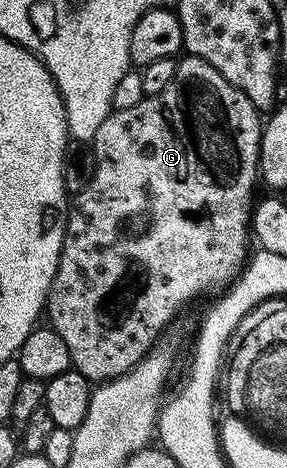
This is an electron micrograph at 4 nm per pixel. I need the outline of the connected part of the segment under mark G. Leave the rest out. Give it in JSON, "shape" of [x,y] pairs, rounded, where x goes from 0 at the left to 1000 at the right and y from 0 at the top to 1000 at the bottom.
{"shape":[[[641,118],[613,132],[606,169],[578,177],[578,186],[547,199],[519,199],[467,229],[394,233],[376,244],[369,263],[341,271],[341,288],[314,303],[324,335],[334,338],[334,363],[314,391],[282,412],[261,415],[247,432],[237,468],[223,483],[223,526],[209,538],[209,560],[181,598],[160,645],[160,686],[244,741],[251,786],[268,788],[303,814],[359,818],[422,806],[439,793],[467,786],[495,769],[530,739],[575,716],[585,692],[627,669],[638,652],[666,647],[679,635],[725,626],[735,618],[763,620],[833,592],[868,547],[871,524],[871,449],[885,438],[878,402],[899,395],[899,323],[906,321],[906,278],[913,241],[829,194],[732,135],[700,122]]]}

